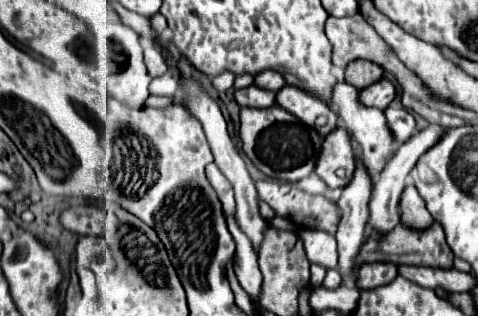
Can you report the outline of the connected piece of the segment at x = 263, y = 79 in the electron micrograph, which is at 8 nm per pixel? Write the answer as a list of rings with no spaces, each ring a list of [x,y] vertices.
[[[265,70],[265,72],[255,74],[255,82],[253,82],[253,84],[255,84],[255,86],[261,86],[263,90],[273,90],[273,92],[277,92],[277,90],[281,90],[281,88],[285,86],[285,80],[281,78],[279,72]]]

